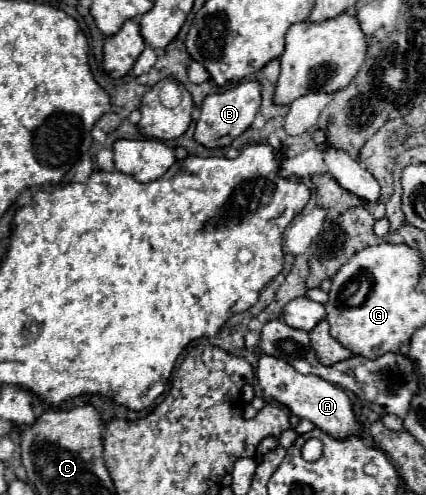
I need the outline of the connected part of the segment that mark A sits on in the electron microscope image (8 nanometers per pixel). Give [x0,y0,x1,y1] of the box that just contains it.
[256,355,362,439]

